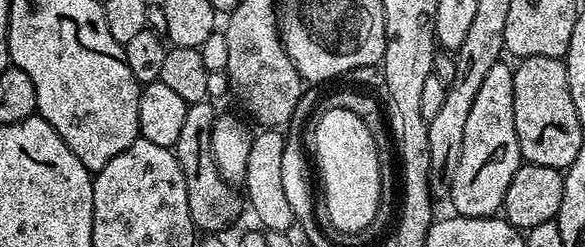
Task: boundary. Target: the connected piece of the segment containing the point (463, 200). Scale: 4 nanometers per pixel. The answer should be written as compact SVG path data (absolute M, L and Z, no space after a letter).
M498 61L495 63L490 70L488 75L484 78L483 85L480 86L480 91L476 94L476 99L472 102L471 113L467 117L467 125L464 126L464 141L463 149L460 152L459 165L456 166L455 173L453 174L452 182L450 183L450 191L448 193L448 199L454 206L452 208L455 215L470 216L470 217L486 217L494 216L502 207L504 194L507 193L508 185L512 182L512 178L515 177L516 170L522 163L522 152L519 149L519 139L516 137L516 124L515 124L515 82L514 82L514 71L511 65L506 65L505 61Z

